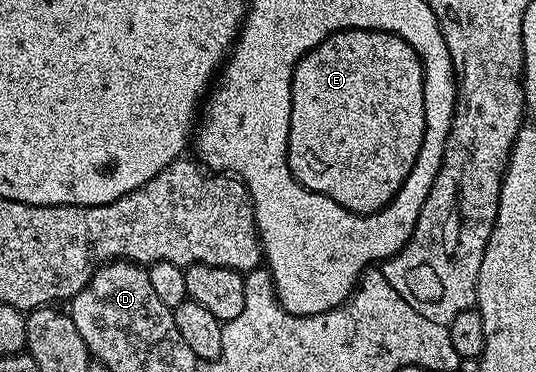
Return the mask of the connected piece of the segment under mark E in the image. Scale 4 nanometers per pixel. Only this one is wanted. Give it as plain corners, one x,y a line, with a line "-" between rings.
338,31
296,63
290,89
288,167
308,191
330,197
355,215
373,215
410,177
425,129
424,70
418,53
402,37
385,31

